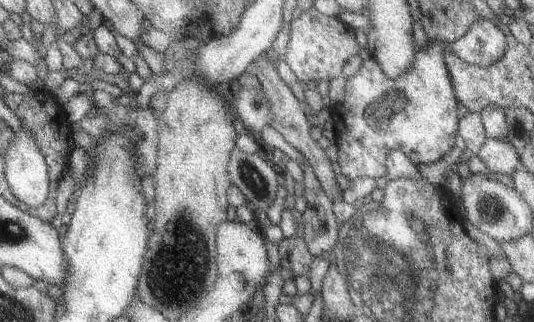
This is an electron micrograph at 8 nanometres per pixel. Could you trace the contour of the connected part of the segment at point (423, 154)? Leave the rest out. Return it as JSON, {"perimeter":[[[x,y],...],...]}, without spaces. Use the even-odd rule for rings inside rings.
{"perimeter":[[[477,20],[469,26],[469,30],[455,40],[429,40],[427,46],[421,50],[417,49],[413,64],[405,74],[391,80],[383,74],[381,66],[375,62],[373,57],[362,60],[362,64],[353,76],[347,79],[345,85],[345,98],[336,106],[331,106],[328,112],[332,115],[335,130],[335,140],[339,148],[337,162],[341,166],[343,176],[349,180],[355,178],[373,177],[375,179],[384,176],[387,172],[385,162],[391,150],[401,150],[413,164],[433,164],[447,154],[454,146],[458,131],[459,119],[462,115],[462,107],[459,104],[454,90],[447,66],[443,62],[445,52],[453,52],[461,60],[477,66],[491,66],[497,62],[505,50],[507,40],[504,31],[491,20]]]}

